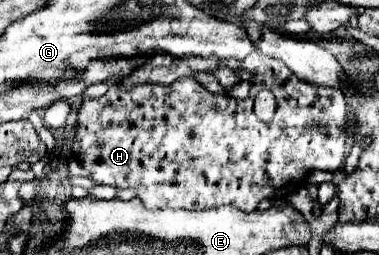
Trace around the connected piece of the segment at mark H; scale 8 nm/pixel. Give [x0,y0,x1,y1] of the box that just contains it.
[74,52,352,212]

